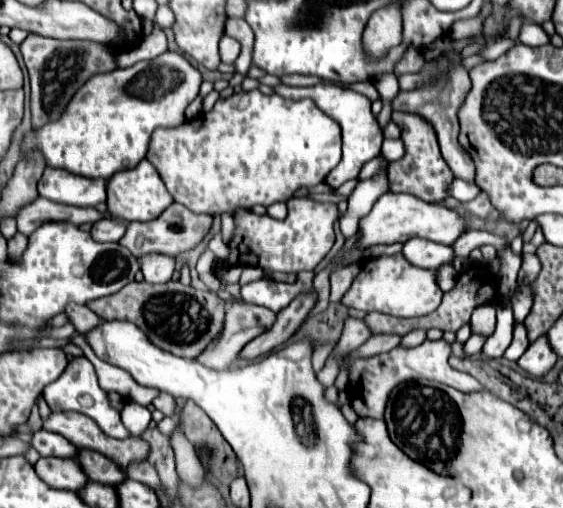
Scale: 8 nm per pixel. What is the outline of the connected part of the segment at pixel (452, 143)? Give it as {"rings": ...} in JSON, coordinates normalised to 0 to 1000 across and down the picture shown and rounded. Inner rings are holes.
{"rings":[[[785,73],[778,81],[771,81],[767,89],[760,89],[757,96],[750,96],[757,120],[778,112],[778,108],[792,108],[796,116],[803,116],[810,124],[810,132],[782,152],[771,167],[764,171],[753,171],[753,175],[739,175],[739,179],[710,179],[707,191],[696,199],[696,215],[700,219],[714,219],[714,222],[735,222],[735,226],[746,226],[753,238],[760,238],[771,258],[774,258],[774,270],[778,270],[778,281],[782,281],[782,297],[785,297],[785,309],[789,317],[796,321],[796,329],[803,333],[806,348],[813,352],[824,352],[824,356],[842,356],[842,344],[845,344],[845,329],[838,321],[838,309],[835,301],[813,281],[813,219],[817,219],[817,203],[824,203],[824,187],[831,183],[835,175],[835,152],[831,152],[831,140],[824,140],[817,132],[817,112],[810,104],[799,100],[799,77],[796,73]]]}

